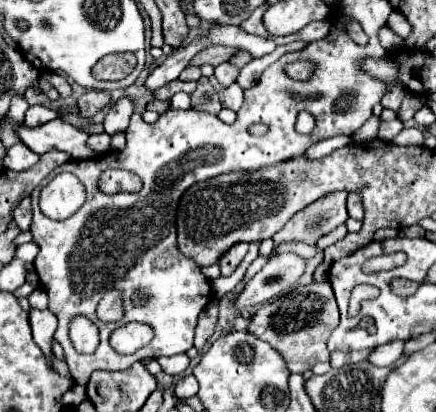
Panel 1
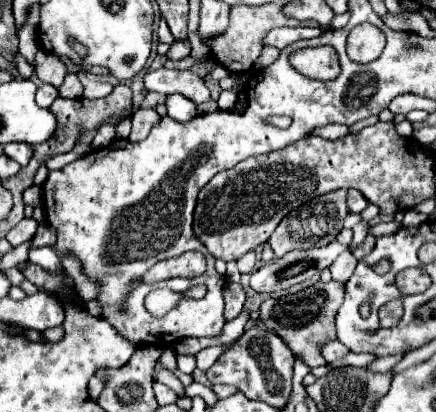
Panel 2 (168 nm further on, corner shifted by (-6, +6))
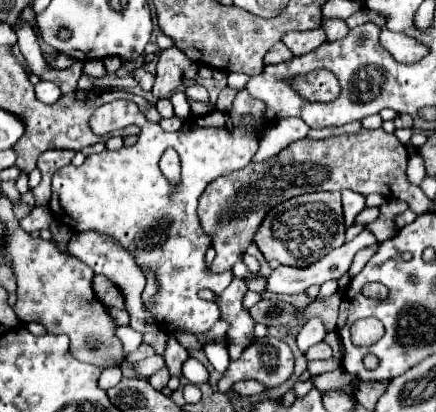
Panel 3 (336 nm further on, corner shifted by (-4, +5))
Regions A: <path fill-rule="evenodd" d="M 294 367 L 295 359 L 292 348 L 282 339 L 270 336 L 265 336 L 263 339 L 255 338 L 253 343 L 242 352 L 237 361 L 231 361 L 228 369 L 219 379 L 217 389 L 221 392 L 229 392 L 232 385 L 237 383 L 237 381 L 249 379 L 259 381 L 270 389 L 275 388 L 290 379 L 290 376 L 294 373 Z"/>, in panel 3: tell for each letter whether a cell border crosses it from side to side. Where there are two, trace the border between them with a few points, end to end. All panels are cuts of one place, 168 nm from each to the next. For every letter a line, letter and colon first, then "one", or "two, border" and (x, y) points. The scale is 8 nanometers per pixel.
A: one

